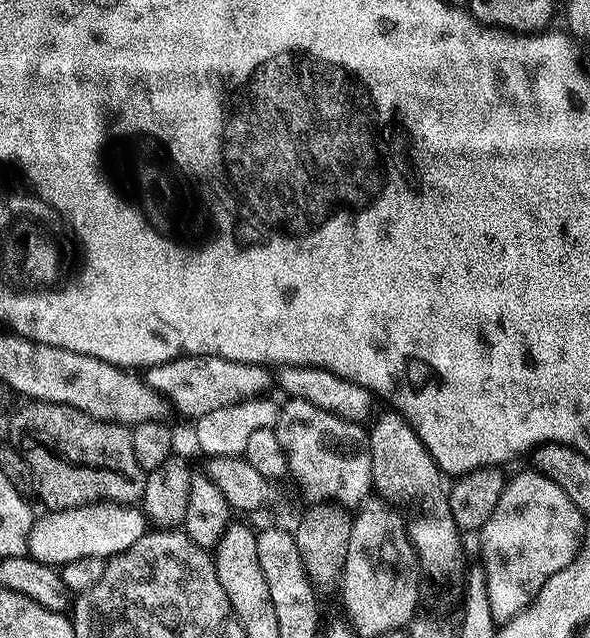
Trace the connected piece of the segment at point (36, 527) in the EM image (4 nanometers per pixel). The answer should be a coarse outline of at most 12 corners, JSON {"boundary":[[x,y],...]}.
{"boundary":[[142,505],[43,512],[30,557],[62,568],[110,558],[145,532]]}

